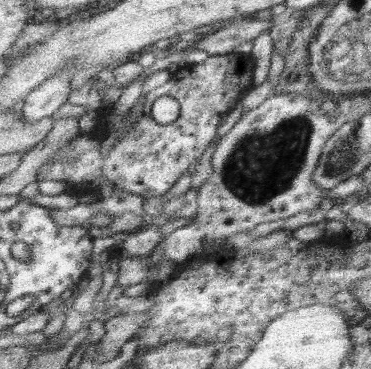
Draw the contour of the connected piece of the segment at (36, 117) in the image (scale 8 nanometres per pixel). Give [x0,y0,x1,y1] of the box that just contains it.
[21,69,76,123]

